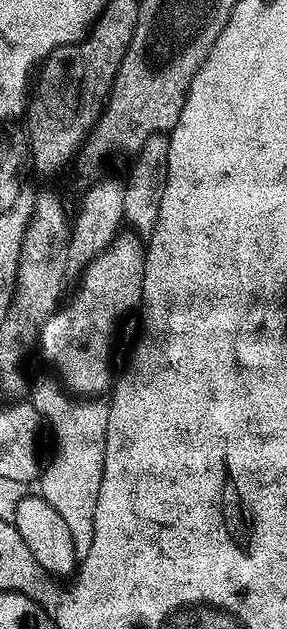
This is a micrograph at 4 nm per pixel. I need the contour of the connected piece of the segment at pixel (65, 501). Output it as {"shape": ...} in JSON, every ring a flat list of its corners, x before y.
{"shape":[[57,381,55,382,34,382,28,394,34,409,54,433,54,459,47,466,45,463,41,471,40,496,50,502,52,508,68,524,75,552,81,556,88,552,88,548,92,548,96,496,100,496,100,480,104,476,108,405,105,401,91,400,86,396,71,396]]}

